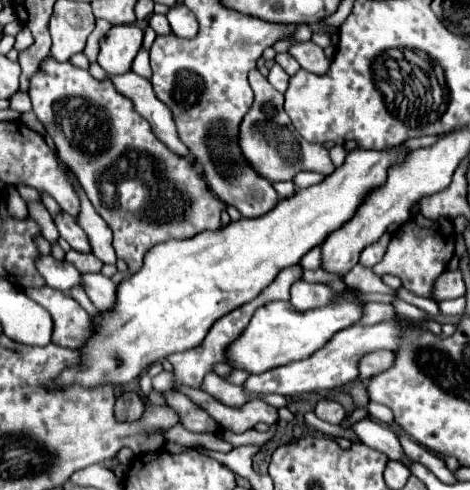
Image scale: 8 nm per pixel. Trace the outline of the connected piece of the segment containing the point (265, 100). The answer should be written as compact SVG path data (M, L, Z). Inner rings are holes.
M253 69L249 73L249 83L255 85L255 101L239 125L239 149L247 163L251 163L251 167L271 183L289 181L299 171L317 171L323 175L333 173L335 165L329 159L327 147L309 143L295 131L291 119L283 109L283 95L267 81L267 77Z

